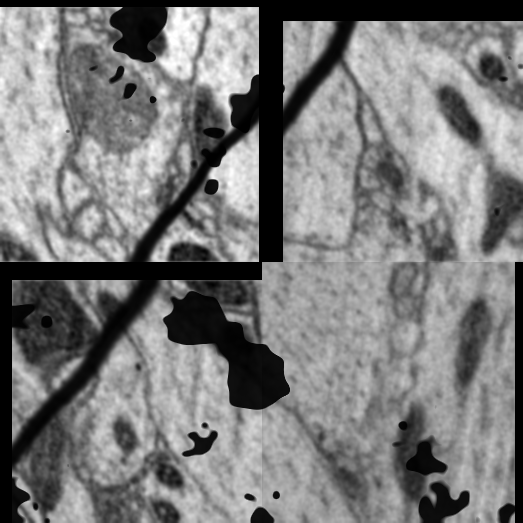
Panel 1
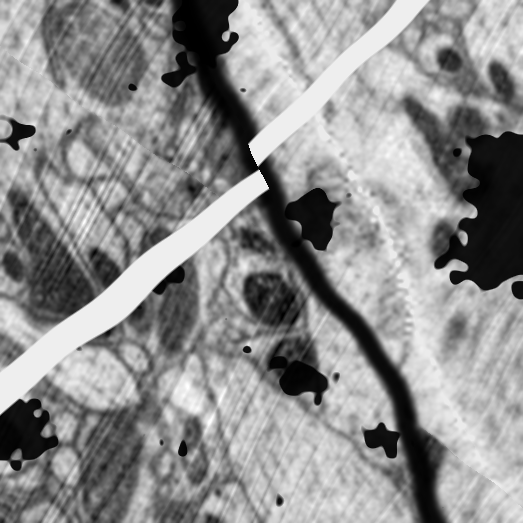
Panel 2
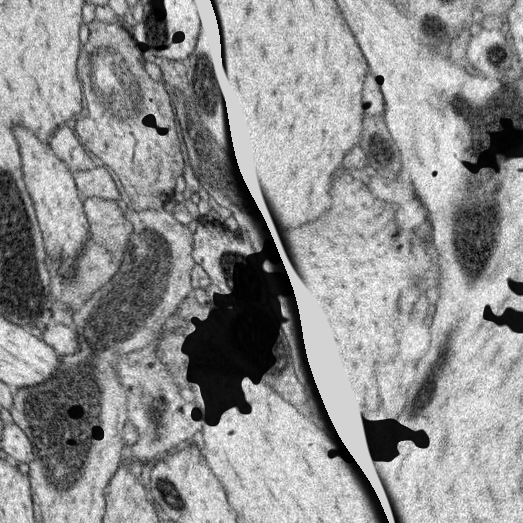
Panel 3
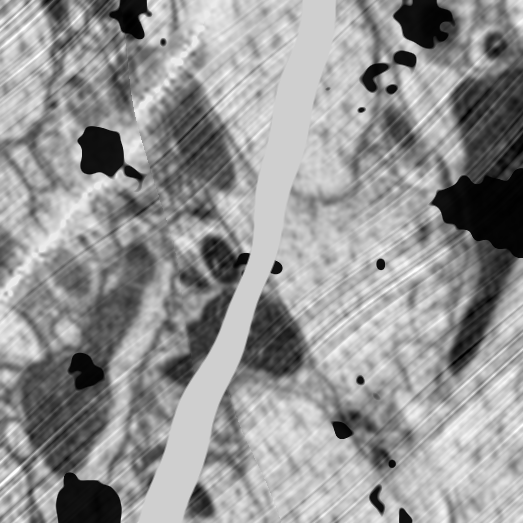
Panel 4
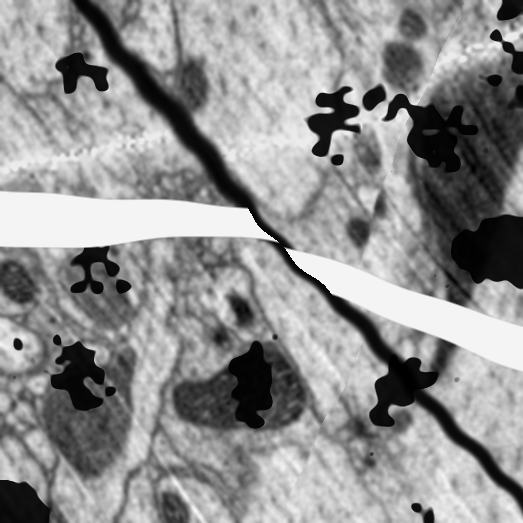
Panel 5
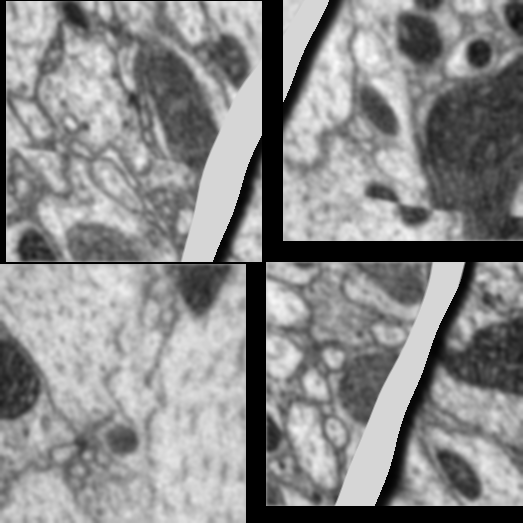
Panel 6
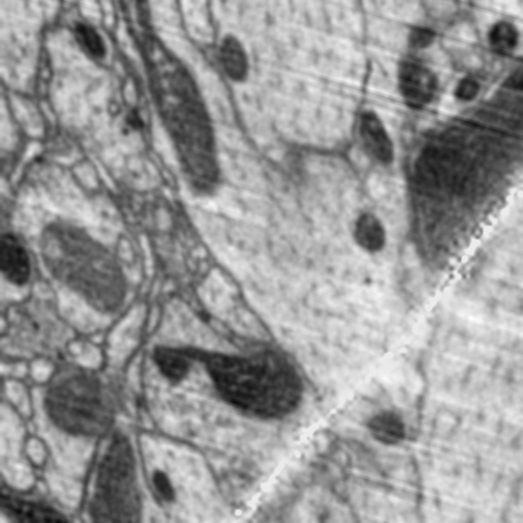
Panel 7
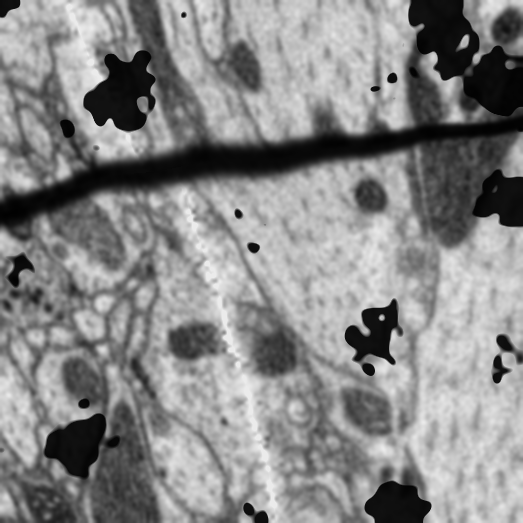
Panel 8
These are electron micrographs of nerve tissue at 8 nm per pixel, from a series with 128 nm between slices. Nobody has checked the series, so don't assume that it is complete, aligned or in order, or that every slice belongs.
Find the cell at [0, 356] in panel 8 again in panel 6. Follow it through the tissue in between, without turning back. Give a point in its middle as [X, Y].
[315, 455]

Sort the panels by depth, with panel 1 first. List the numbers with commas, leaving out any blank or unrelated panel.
1, 2, 3, 4, 5, 6, 7, 8

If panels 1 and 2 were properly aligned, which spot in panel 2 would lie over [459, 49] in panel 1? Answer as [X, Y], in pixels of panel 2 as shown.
[413, 36]

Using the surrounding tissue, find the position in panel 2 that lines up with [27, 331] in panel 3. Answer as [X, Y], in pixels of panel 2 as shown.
[99, 346]

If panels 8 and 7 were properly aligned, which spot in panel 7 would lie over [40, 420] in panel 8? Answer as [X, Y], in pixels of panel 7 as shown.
[35, 440]

